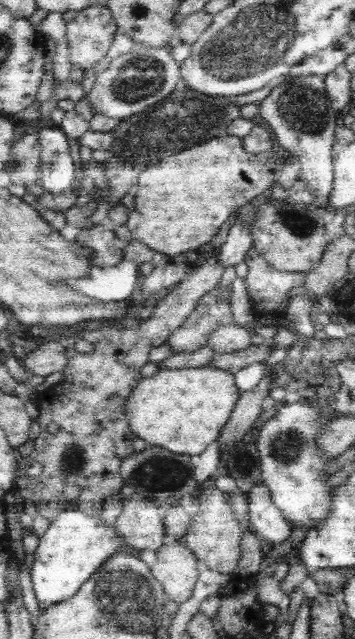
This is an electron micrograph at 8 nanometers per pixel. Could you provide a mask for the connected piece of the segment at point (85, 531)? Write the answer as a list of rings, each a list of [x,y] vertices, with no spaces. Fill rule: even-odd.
[[[68,508],[60,511],[57,517],[50,519],[50,527],[46,529],[44,535],[40,537],[40,544],[35,552],[34,562],[31,568],[31,580],[33,589],[40,605],[41,612],[47,610],[50,605],[62,602],[78,592],[84,582],[92,576],[111,557],[121,554],[123,539],[118,535],[116,527],[106,526],[98,515],[88,515],[79,508]]]

